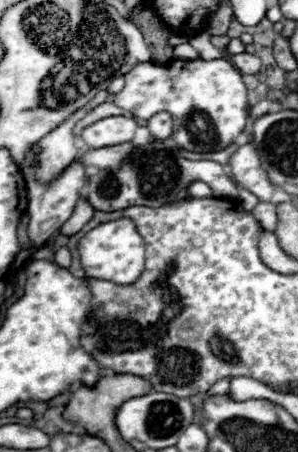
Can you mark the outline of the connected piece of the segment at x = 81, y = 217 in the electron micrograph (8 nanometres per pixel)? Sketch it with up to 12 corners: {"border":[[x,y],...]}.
{"border":[[78,199],[72,217],[62,225],[64,235],[78,233],[94,215],[94,207]]}

